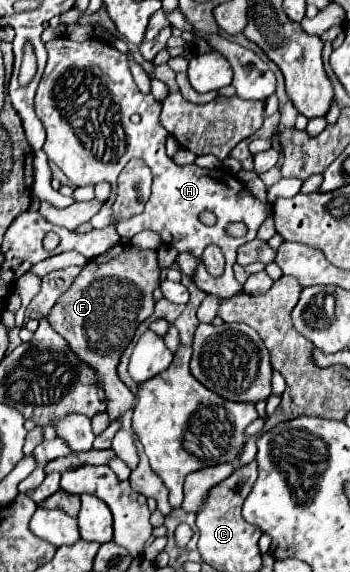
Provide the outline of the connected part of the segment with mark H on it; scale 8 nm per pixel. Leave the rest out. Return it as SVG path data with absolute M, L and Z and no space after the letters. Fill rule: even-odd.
M63 35L51 39L45 47L49 51L49 61L37 87L35 111L47 129L43 151L47 153L49 161L53 161L73 185L85 187L107 181L113 195L113 185L121 169L131 159L143 159L153 171L153 193L141 215L117 223L121 237L133 237L149 229L161 235L163 243L175 247L177 251L189 251L197 259L201 259L207 245L219 245L225 255L225 269L221 277L211 277L205 263L199 263L193 281L199 289L217 297L233 297L240 293L243 286L237 282L233 271L237 249L255 239L261 223L267 217L265 205L223 167L201 169L195 163L185 167L173 163L173 159L165 153L167 133L159 123L161 103L155 101L153 95L145 95L137 89L129 71L127 53L117 51L109 43L99 43L95 37L77 43ZM133 113L141 115L137 125L129 119ZM203 211L215 213L217 223L213 227L199 221ZM233 221L243 221L247 225L245 237L227 237L225 225Z

